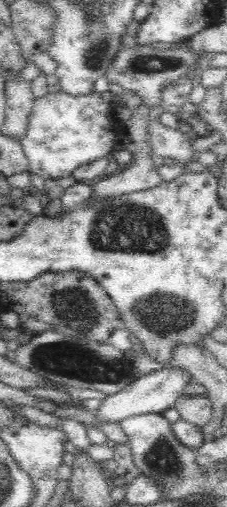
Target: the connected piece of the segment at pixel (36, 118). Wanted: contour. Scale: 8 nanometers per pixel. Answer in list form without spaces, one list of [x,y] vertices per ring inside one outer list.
[[[60,90],[34,99],[33,109],[28,119],[28,128],[25,139],[21,145],[30,163],[30,170],[43,179],[65,179],[71,176],[71,171],[85,163],[105,157],[115,149],[116,141],[113,134],[116,132],[118,120],[114,117],[113,106],[103,101],[101,92],[95,90],[89,93],[75,93],[71,95]]]

